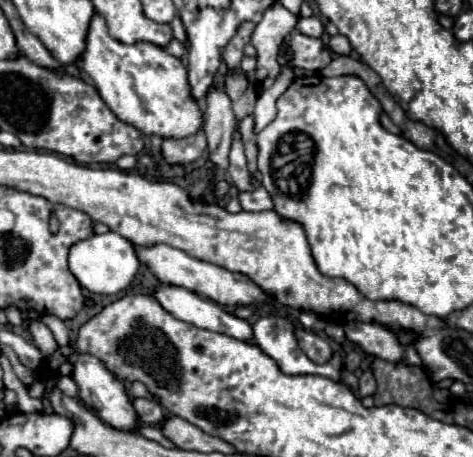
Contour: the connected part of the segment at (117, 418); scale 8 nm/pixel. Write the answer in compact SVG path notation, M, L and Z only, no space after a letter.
M79 354L75 364L73 364L73 374L71 378L77 378L77 388L79 388L79 400L91 408L103 422L111 424L113 428L127 428L129 432L135 432L139 422L135 420L135 412L131 412L131 400L125 392L125 386L111 374L107 368L103 368L103 362L97 360L91 354Z

